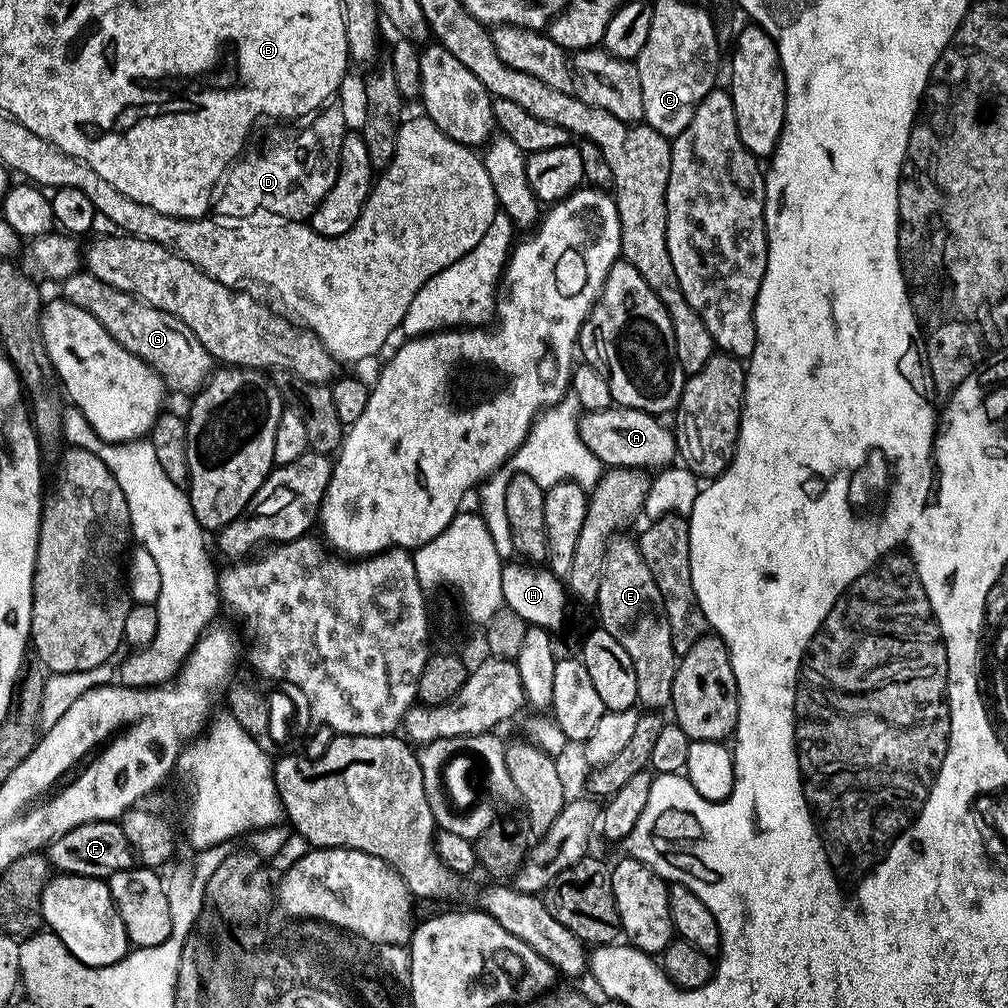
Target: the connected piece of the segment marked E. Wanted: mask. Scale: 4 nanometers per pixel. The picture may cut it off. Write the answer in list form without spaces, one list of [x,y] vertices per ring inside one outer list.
[[[620,534],[608,543],[594,608],[600,611],[599,627],[614,634],[614,638],[622,642],[626,654],[630,654],[630,662],[634,662],[637,701],[641,705],[644,703],[645,709],[664,710],[672,703],[678,653],[674,650],[670,622],[664,613],[658,582],[654,582],[654,574],[650,574],[650,566],[646,566],[642,558],[639,543],[626,537]]]

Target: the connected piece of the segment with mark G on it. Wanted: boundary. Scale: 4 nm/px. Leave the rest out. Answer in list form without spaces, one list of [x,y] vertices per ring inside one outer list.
[[[87,270],[75,272],[62,282],[63,299],[69,300],[74,306],[94,314],[98,322],[110,335],[118,341],[130,354],[142,358],[156,375],[164,381],[169,389],[176,392],[188,392],[195,394],[204,387],[208,377],[214,371],[214,361],[206,346],[198,342],[198,338],[178,318],[174,318],[168,312],[158,310],[150,306],[145,300],[139,300],[137,296],[126,294],[114,286],[106,286],[98,278],[94,278]]]

